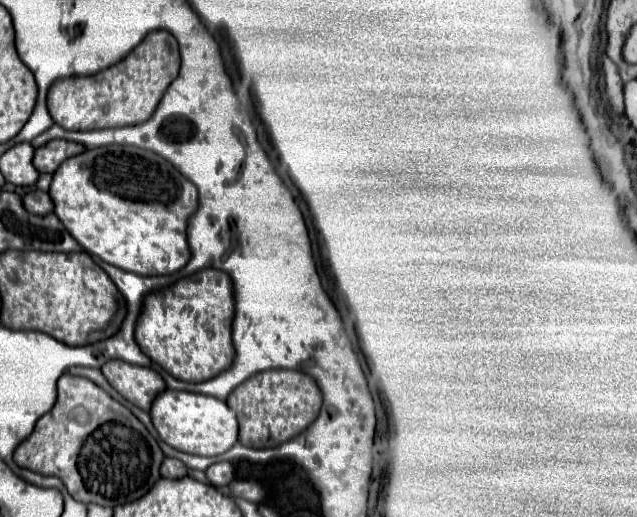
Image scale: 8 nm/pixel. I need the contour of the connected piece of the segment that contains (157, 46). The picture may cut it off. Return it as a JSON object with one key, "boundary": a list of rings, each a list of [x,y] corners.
{"boundary":[[[153,30],[117,64],[91,76],[71,76],[53,82],[47,94],[47,108],[53,122],[65,130],[97,130],[139,124],[155,112],[163,92],[177,78],[177,72],[177,40],[167,30]]]}

